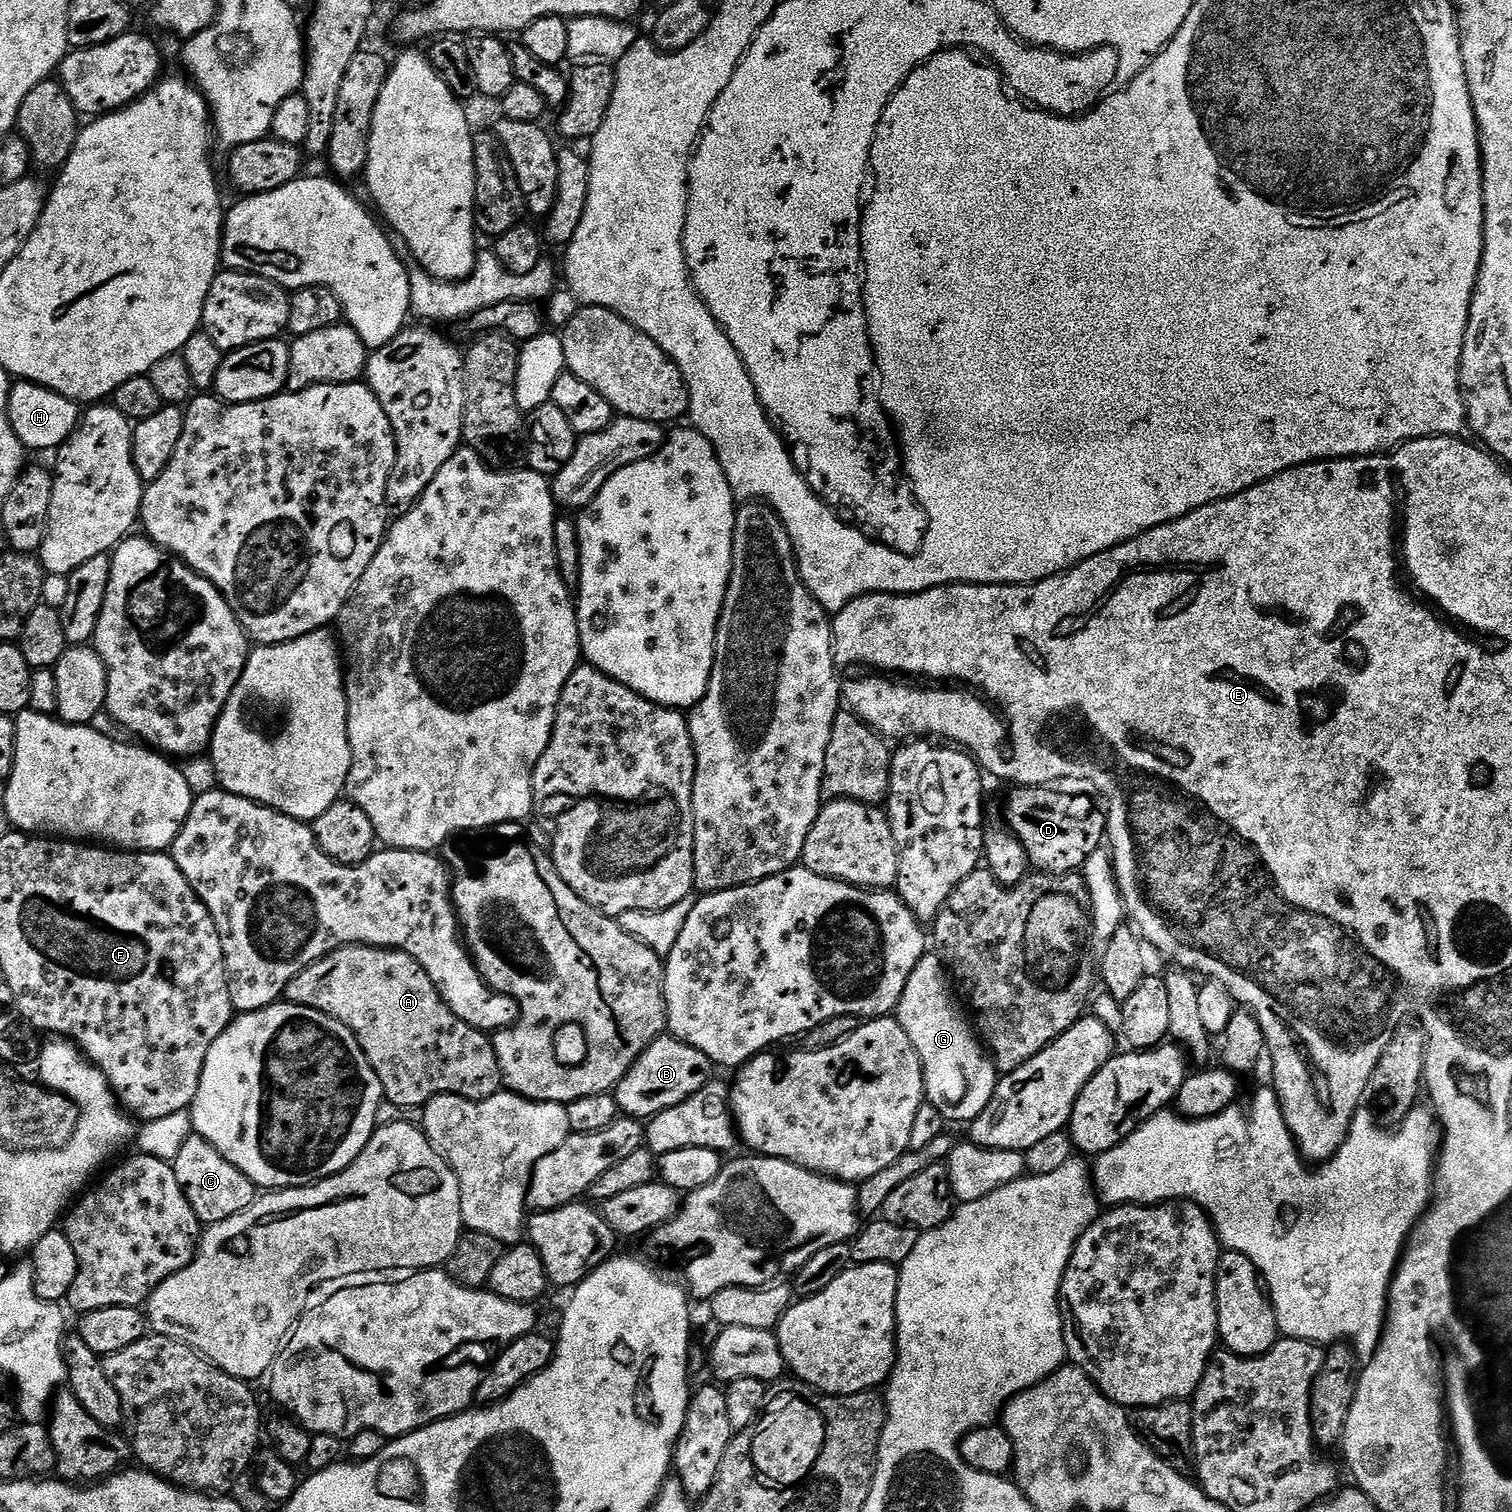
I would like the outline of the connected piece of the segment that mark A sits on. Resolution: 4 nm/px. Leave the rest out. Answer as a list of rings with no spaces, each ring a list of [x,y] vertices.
[[[349,944],[314,962],[286,986],[283,999],[306,1006],[337,1020],[358,1042],[366,1062],[382,1082],[384,1099],[394,1106],[423,1109],[435,1096],[461,1096],[467,1100],[485,1100],[501,1091],[504,1075],[500,1072],[491,1039],[474,1026],[462,1022],[438,994],[430,974],[418,966],[410,954],[395,948],[370,948],[367,944]]]

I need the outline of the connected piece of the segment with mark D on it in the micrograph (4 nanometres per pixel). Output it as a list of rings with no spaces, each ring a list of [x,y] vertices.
[[[1052,786],[1012,790],[1008,796],[1007,827],[1022,844],[1028,855],[1028,863],[1037,873],[1062,876],[1066,872],[1083,869],[1084,863],[1106,840],[1105,813],[1096,809],[1096,804],[1088,796],[1071,796],[1068,792],[1055,792]]]

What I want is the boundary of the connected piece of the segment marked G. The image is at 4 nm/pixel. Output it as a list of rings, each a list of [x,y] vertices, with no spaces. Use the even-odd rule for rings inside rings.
[[[926,954],[918,966],[914,966],[895,1015],[922,1062],[927,1103],[934,1105],[944,1115],[945,1121],[971,1122],[986,1110],[996,1089],[998,1073],[969,1017],[968,1020],[964,1017],[965,1009],[956,1005],[952,988],[954,984],[943,959],[936,954]]]

